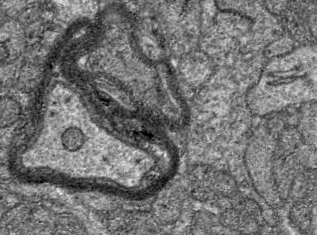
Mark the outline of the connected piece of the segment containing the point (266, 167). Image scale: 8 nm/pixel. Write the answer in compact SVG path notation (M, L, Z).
M256 120L244 153L244 162L254 188L272 208L284 202L277 191L272 171L273 155L277 147L278 137L264 123Z

